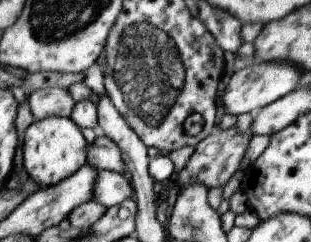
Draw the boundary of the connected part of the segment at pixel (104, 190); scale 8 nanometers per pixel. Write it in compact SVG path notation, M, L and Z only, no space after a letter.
M98 169L93 182L91 199L101 204L105 209L120 204L125 198L132 198L132 188L126 174Z

